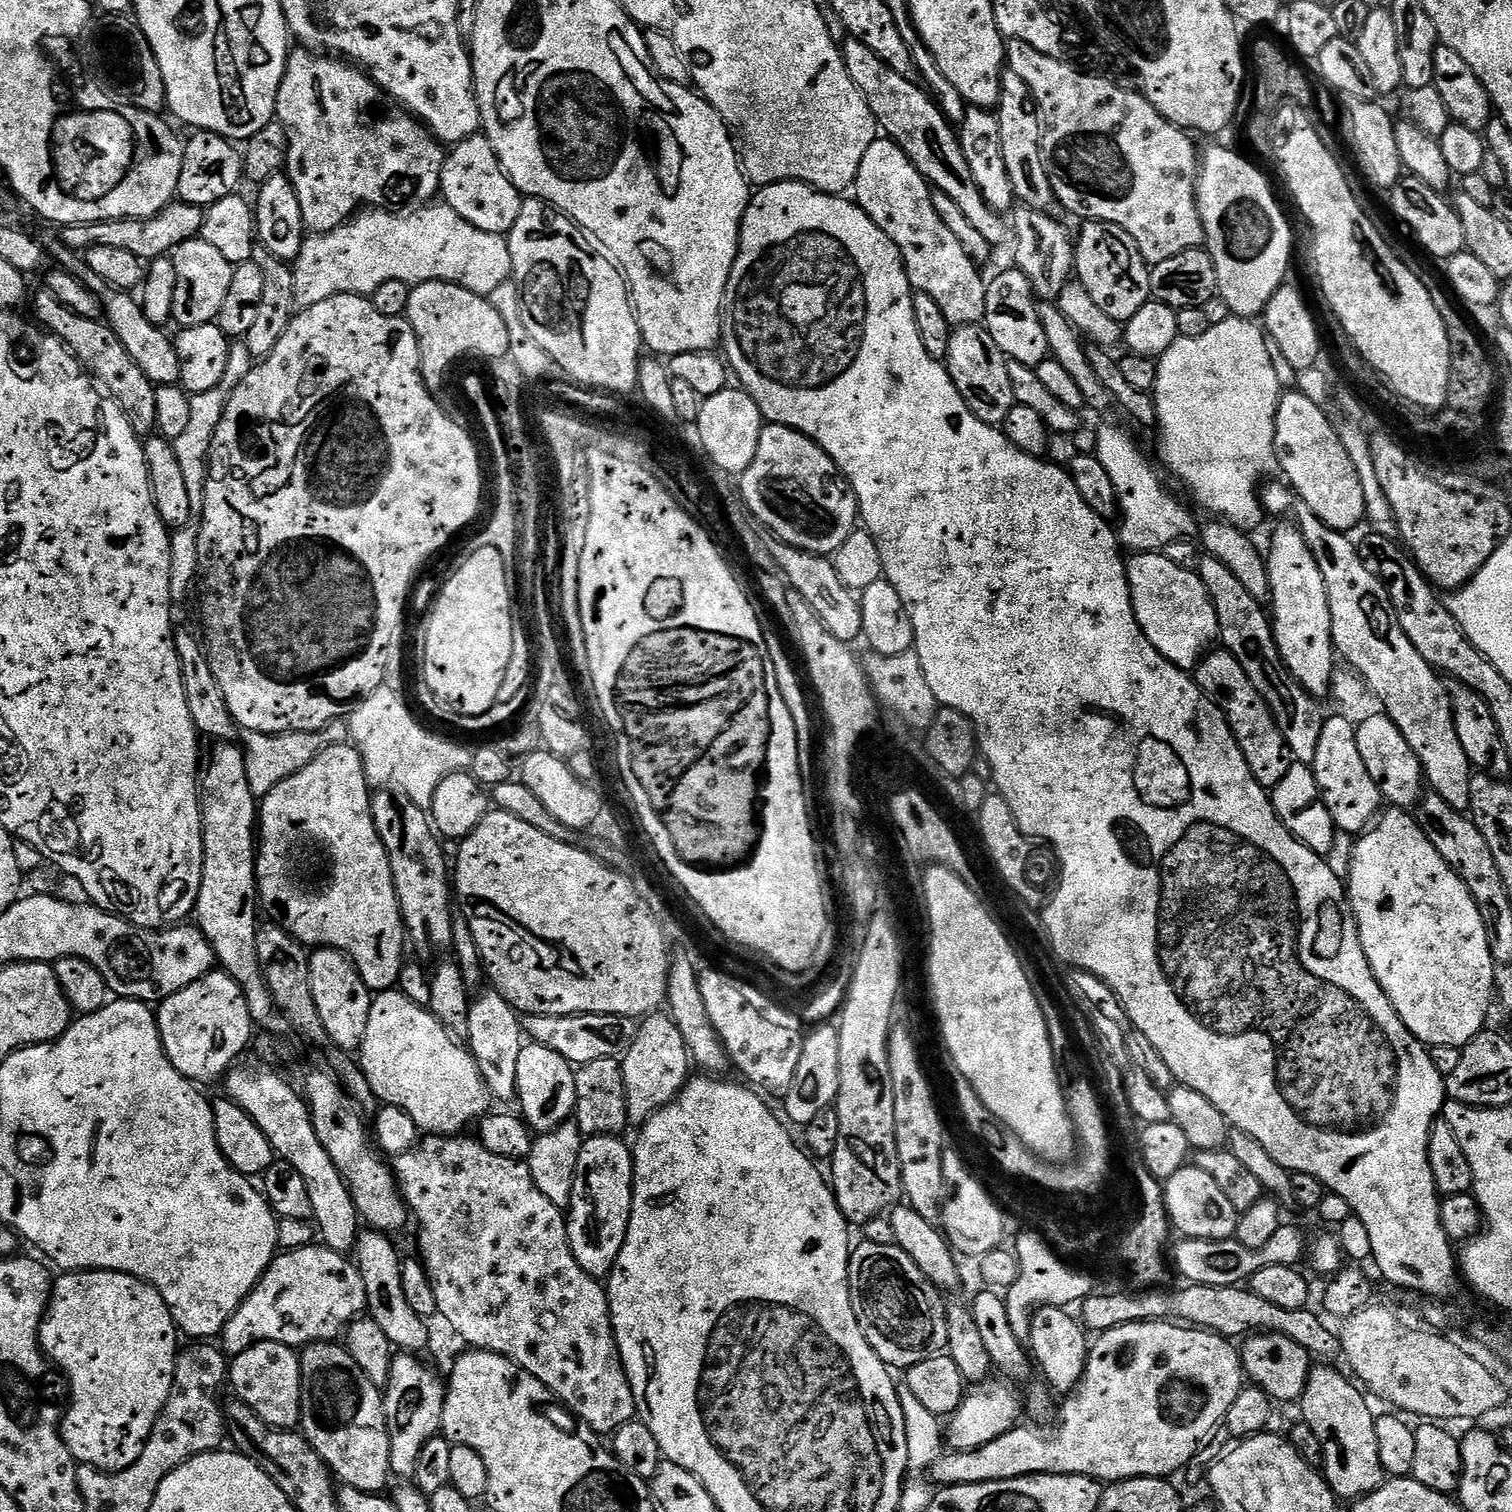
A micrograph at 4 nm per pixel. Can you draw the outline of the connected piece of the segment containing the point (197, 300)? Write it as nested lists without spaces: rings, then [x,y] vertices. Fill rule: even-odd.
[[[199,238],[182,242],[171,253],[174,262],[174,296],[172,298],[172,320],[180,328],[211,324],[220,315],[226,290],[230,290],[233,264],[222,258],[210,242]]]

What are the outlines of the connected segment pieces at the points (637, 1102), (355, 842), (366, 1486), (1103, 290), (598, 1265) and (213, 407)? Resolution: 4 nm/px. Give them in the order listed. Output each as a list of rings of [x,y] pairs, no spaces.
[[[657,1010],[643,1017],[636,1029],[636,1037],[622,1057],[620,1069],[624,1075],[626,1110],[633,1125],[642,1126],[664,1105],[675,1101],[681,1088],[690,1078],[690,1057],[682,1033],[672,1017]]]
[[[351,743],[335,744],[314,762],[310,762],[298,774],[278,782],[274,790],[270,790],[259,801],[258,804],[258,847],[256,850],[256,894],[259,907],[262,909],[271,923],[280,928],[285,928],[298,943],[307,946],[309,949],[336,948],[339,952],[351,960],[353,966],[358,970],[362,982],[374,994],[387,992],[395,989],[400,980],[400,971],[404,968],[404,944],[406,948],[406,933],[404,931],[404,920],[400,917],[400,903],[396,897],[396,887],[394,878],[390,874],[390,858],[386,846],[382,846],[382,838],[374,826],[372,817],[372,792],[366,774],[364,773],[364,763],[360,753],[356,751]]]
[[[324,1341],[322,1343],[314,1343],[305,1345],[301,1351],[300,1357],[300,1412],[301,1423],[300,1430],[308,1444],[323,1458],[324,1464],[328,1466],[329,1471],[347,1487],[358,1489],[360,1492],[368,1492],[372,1495],[383,1493],[385,1486],[391,1479],[391,1468],[389,1466],[390,1460],[390,1438],[389,1430],[386,1426],[385,1420],[385,1408],[383,1391],[372,1382],[370,1382],[369,1376],[358,1366],[358,1362],[354,1361],[353,1356],[348,1352],[347,1347],[340,1345],[333,1341]]]
[[[1089,220],[1083,227],[1080,241],[1077,239],[1074,244],[1074,272],[1078,281],[1089,291],[1098,309],[1110,318],[1119,322],[1134,318],[1152,295],[1149,265],[1140,257],[1126,230],[1101,220]]]
[[[590,1136],[585,1139],[578,1154],[578,1166],[572,1179],[572,1193],[566,1209],[568,1222],[568,1245],[582,1270],[597,1278],[607,1277],[616,1264],[618,1254],[626,1242],[632,1209],[633,1149],[623,1144],[620,1136]]]
[[[233,343],[228,349],[226,372],[222,374],[222,382],[212,390],[192,396],[190,422],[186,425],[186,431],[174,442],[174,447],[178,463],[182,466],[182,474],[186,478],[186,490],[190,490],[190,502],[193,506],[199,506],[204,502],[204,482],[208,479],[208,444],[212,441],[216,423],[224,416],[224,403],[228,400],[228,393],[250,371],[253,363],[254,358],[248,353],[247,343]]]

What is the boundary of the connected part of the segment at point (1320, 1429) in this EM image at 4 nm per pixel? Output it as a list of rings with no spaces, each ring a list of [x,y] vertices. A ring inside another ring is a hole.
[[[1336,1366],[1313,1367],[1308,1373],[1306,1390],[1300,1395],[1298,1407],[1304,1415],[1301,1416],[1303,1423],[1308,1424],[1318,1438],[1322,1475],[1328,1489],[1341,1501],[1351,1502],[1359,1496],[1370,1494],[1379,1484],[1383,1484],[1386,1473],[1382,1458],[1378,1458],[1376,1416],[1364,1401],[1365,1393],[1345,1376]]]

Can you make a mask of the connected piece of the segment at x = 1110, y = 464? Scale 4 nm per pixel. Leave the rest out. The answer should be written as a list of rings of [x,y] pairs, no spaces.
[[[1100,428],[1097,431],[1095,455],[1106,466],[1110,482],[1114,482],[1118,505],[1118,539],[1129,553],[1160,552],[1167,544],[1193,535],[1192,516],[1160,485],[1154,469],[1148,465],[1140,448],[1120,428]]]

